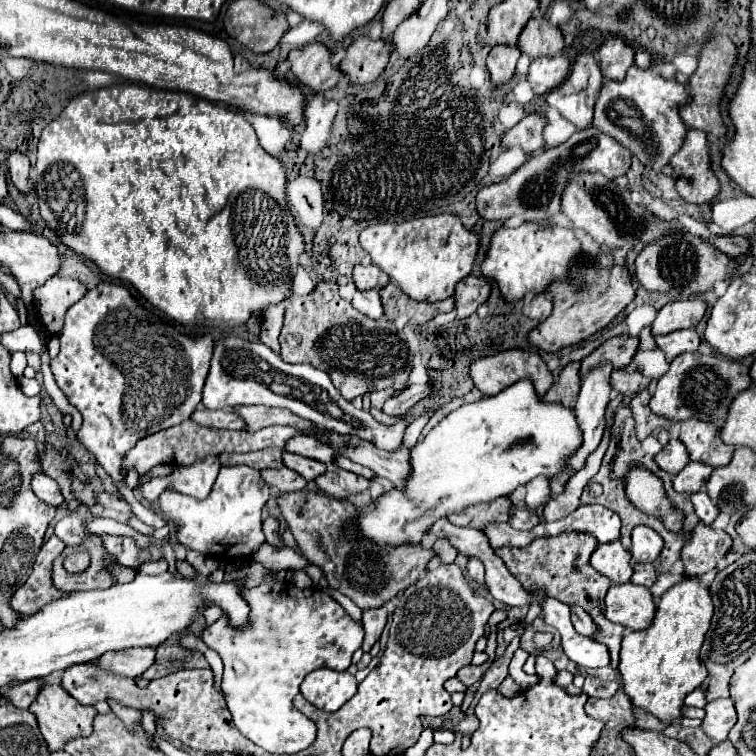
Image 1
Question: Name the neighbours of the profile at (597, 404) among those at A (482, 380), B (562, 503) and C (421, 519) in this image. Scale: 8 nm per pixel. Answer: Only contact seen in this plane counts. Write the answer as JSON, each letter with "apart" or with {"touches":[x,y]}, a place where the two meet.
{"A":"apart","B":{"touches":[592,452]},"C":{"touches":[581,432]}}

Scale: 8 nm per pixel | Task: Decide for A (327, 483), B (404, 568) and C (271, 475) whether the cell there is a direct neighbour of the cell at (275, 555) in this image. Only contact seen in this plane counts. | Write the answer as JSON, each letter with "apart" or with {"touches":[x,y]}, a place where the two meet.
{"A":"apart","B":{"touches":[304,556]},"C":"apart"}

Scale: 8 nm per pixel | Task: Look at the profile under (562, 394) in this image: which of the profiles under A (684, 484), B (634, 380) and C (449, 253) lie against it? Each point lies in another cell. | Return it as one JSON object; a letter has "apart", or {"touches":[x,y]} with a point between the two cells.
{"A":"apart","B":"apart","C":"apart"}

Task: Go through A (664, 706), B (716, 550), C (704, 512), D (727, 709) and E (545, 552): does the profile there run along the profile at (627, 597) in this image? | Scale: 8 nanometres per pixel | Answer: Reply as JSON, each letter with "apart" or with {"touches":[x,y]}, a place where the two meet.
{"A":{"touches":[651,621]},"B":"apart","C":"apart","D":"apart","E":{"touches":[604,610]}}

